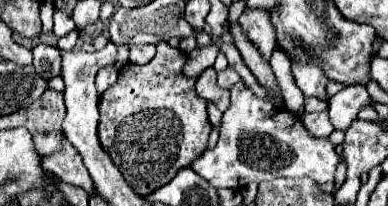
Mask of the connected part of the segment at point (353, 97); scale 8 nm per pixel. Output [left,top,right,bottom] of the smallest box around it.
[328,83,370,131]

